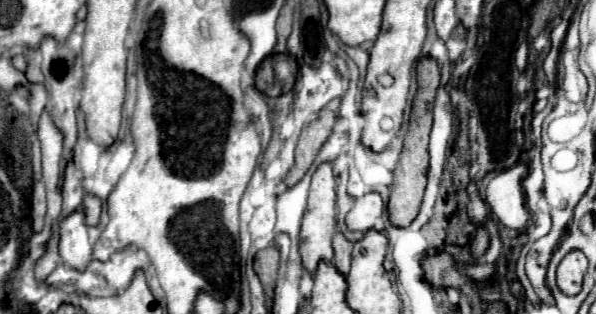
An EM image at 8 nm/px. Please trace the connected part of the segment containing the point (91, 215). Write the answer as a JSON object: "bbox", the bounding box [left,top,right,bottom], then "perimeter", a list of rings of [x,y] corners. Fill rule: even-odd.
{"bbox":[83,195,101,225],"perimeter":[[[85,195],[83,197],[83,215],[87,225],[97,225],[99,215],[101,215],[101,201],[95,195]]]}

